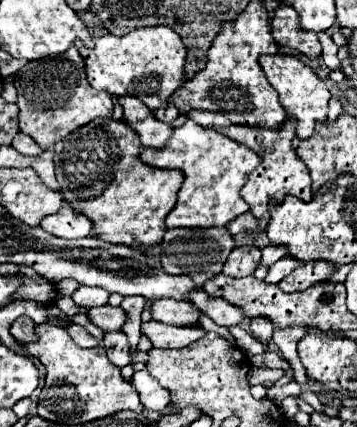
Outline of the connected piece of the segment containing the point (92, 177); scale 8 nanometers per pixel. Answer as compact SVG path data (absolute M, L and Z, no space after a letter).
M94 119L92 123L86 123L84 127L78 127L54 145L54 165L56 165L56 179L60 183L60 189L66 201L72 205L74 211L84 213L94 225L96 233L102 241L108 243L120 243L120 245L138 245L138 247L150 247L162 241L166 233L164 219L176 205L178 189L184 183L184 175L178 169L156 169L140 161L142 143L140 137L130 129L128 123L122 119Z

